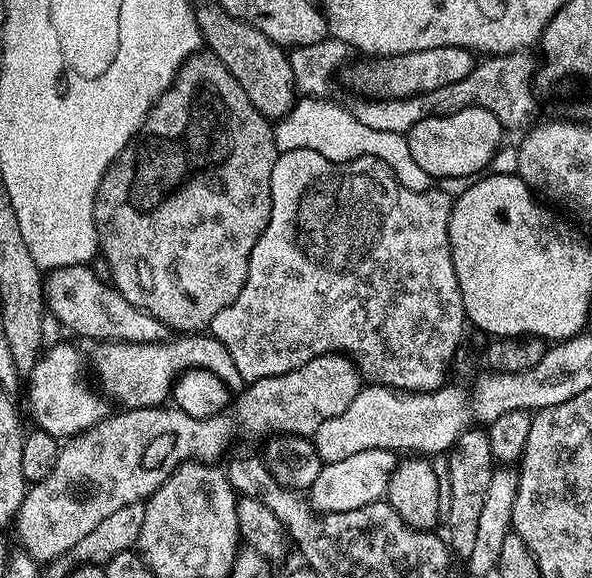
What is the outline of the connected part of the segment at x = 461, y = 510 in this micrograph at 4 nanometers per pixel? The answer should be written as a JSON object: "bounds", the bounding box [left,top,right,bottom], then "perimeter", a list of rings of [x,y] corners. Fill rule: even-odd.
{"bounds":[443,428,495,560],"perimeter":[[[481,428],[463,430],[457,442],[447,451],[447,479],[451,486],[451,504],[448,515],[443,519],[443,527],[449,533],[447,545],[454,555],[461,560],[468,559],[475,548],[475,539],[479,532],[479,515],[483,512],[483,499],[487,496],[487,484],[491,484],[491,476],[495,463],[491,456],[491,444],[488,433]]]}

